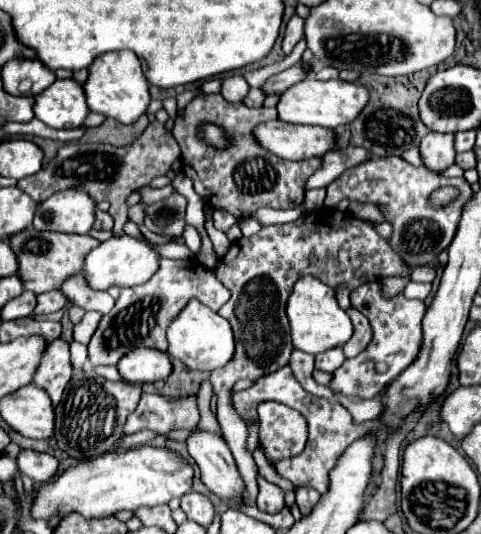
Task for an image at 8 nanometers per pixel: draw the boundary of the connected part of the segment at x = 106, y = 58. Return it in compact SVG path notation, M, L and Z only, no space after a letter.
M111 51L111 53L99 55L89 67L89 79L83 87L87 95L87 105L91 111L117 119L123 125L135 123L147 111L147 105L151 101L149 85L147 85L147 79L143 77L141 63L131 51Z

